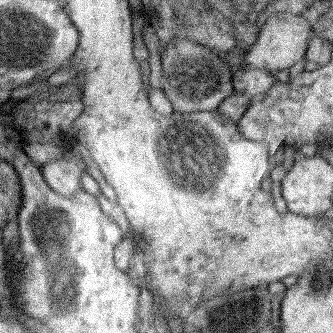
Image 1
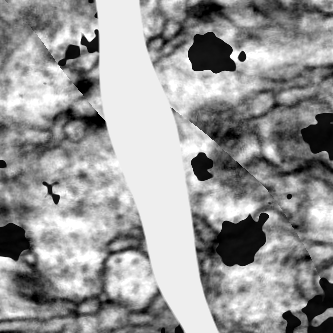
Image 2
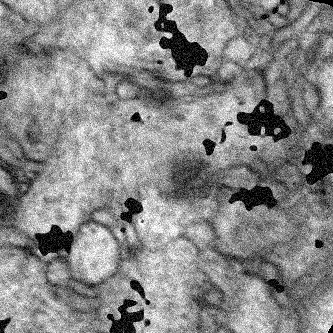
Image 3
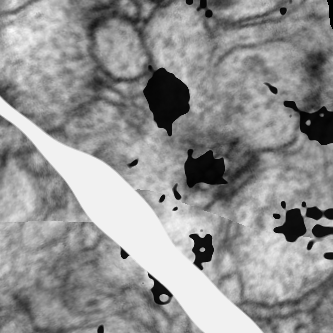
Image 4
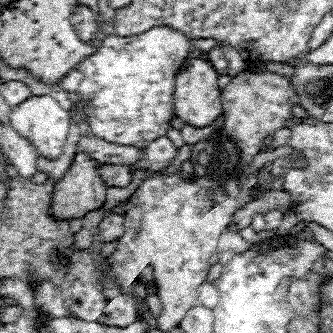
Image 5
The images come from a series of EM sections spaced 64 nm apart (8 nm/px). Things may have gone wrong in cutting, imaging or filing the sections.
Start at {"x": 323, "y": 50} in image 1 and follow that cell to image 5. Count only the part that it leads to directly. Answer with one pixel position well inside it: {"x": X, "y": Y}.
{"x": 14, "y": 93}

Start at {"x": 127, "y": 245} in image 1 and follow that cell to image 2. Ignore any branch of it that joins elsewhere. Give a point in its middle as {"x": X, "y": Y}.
{"x": 82, "y": 108}

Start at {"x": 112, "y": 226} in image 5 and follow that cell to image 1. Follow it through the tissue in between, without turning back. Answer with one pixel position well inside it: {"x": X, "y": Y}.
{"x": 159, "y": 102}

